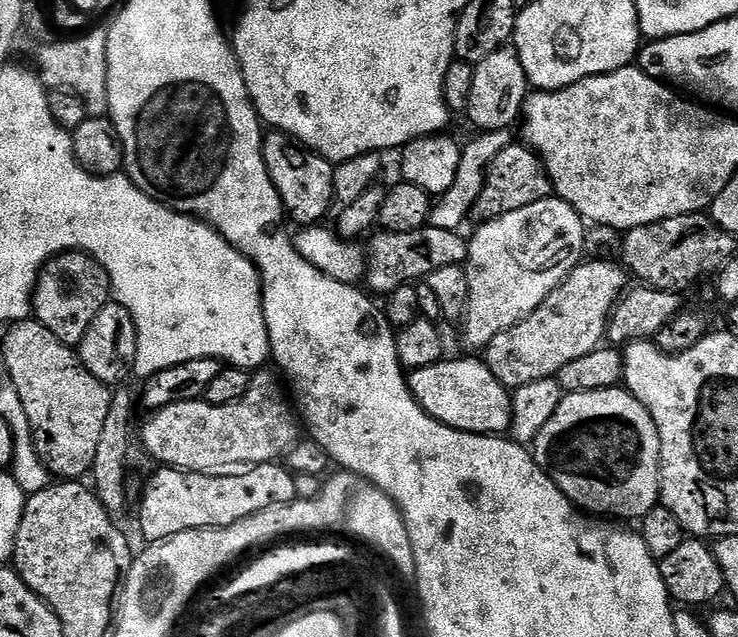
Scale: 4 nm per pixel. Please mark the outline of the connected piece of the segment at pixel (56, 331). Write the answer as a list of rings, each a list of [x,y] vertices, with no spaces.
[[[64,252],[61,256],[52,257],[40,271],[36,288],[32,291],[32,310],[35,319],[40,320],[42,326],[46,326],[50,334],[54,334],[54,338],[58,338],[63,344],[78,346],[86,330],[90,330],[90,322],[94,322],[98,310],[110,303],[111,294],[112,284],[108,281],[108,271],[93,256],[87,252]]]

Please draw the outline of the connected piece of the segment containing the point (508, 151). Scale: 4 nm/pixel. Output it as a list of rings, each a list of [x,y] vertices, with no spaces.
[[[510,142],[496,153],[489,165],[482,186],[482,194],[478,194],[478,202],[474,202],[471,219],[476,222],[502,218],[514,210],[522,210],[522,206],[534,206],[534,202],[542,202],[553,195],[552,179],[548,177],[546,166],[540,157],[523,142]]]

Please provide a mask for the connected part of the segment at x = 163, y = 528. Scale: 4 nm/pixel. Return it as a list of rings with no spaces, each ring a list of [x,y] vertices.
[[[280,462],[254,464],[247,470],[240,470],[235,474],[214,476],[197,472],[182,472],[178,468],[163,466],[157,467],[155,470],[157,472],[149,478],[148,485],[145,486],[144,493],[140,496],[140,532],[148,542],[169,540],[174,534],[182,534],[186,530],[234,526],[234,522],[242,522],[242,518],[250,518],[267,508],[286,506],[297,500],[296,476],[291,468]]]

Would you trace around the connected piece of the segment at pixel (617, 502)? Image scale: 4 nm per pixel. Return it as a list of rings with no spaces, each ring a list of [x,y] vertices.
[[[617,386],[606,390],[594,390],[593,392],[567,393],[564,401],[558,406],[558,410],[554,410],[554,418],[550,418],[550,422],[546,422],[546,426],[542,426],[542,430],[536,435],[534,455],[540,469],[556,483],[558,490],[562,490],[562,494],[566,494],[569,502],[575,504],[585,514],[591,514],[596,518],[611,518],[616,522],[632,522],[628,520],[636,522],[661,503],[660,439],[658,438],[658,430],[654,426],[654,418],[650,418],[650,414],[646,410],[646,406],[642,406],[642,402],[638,402],[638,398],[631,396],[623,387]]]

